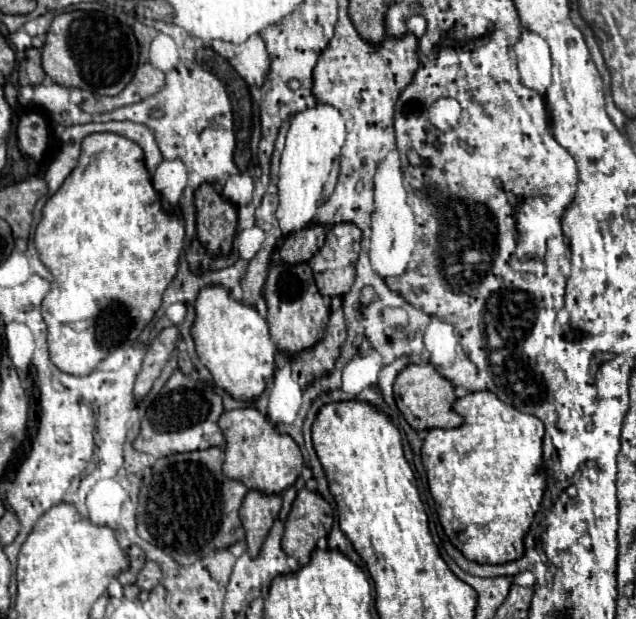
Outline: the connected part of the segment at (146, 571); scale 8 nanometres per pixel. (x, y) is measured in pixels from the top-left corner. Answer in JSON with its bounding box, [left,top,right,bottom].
[136,562,160,592]

